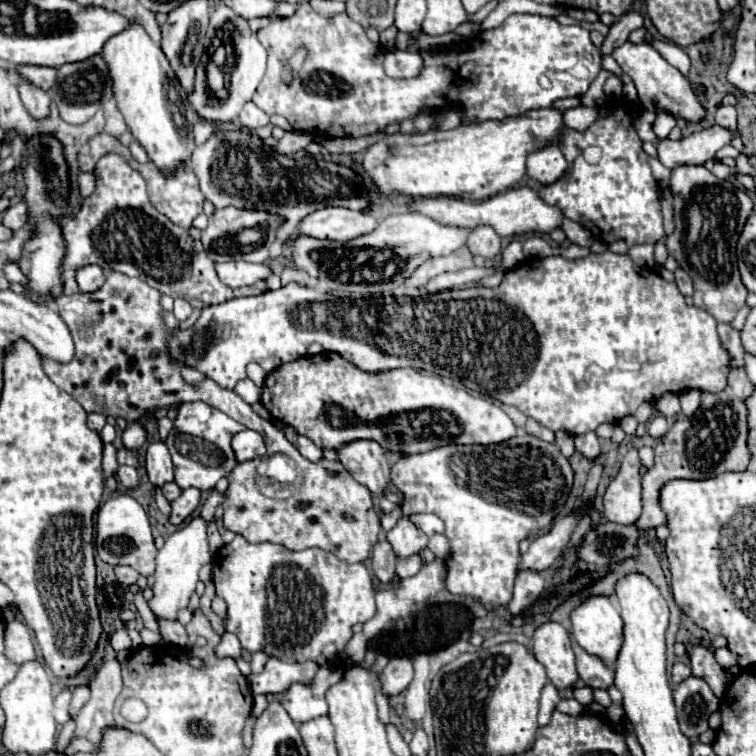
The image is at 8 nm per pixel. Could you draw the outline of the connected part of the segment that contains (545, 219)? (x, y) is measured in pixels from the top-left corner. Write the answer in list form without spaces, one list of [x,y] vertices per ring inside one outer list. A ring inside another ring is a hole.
[[[529,186],[509,188],[507,192],[499,192],[497,196],[487,198],[483,202],[463,202],[459,198],[421,198],[413,202],[413,210],[447,226],[463,226],[463,228],[491,226],[495,228],[495,232],[499,232],[501,238],[515,238],[521,234],[535,234],[535,232],[549,234],[551,230],[561,228],[565,218],[561,208],[543,202]]]

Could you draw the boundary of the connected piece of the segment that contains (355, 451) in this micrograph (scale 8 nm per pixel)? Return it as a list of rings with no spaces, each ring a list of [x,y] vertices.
[[[357,440],[351,444],[345,444],[341,450],[337,450],[339,462],[351,472],[351,476],[367,486],[373,494],[383,496],[387,486],[391,484],[389,478],[389,456],[377,442],[369,440]]]

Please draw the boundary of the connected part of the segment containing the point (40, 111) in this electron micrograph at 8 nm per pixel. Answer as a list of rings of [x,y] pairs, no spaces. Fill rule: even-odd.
[[[19,80],[19,94],[21,94],[21,100],[23,100],[27,112],[33,118],[41,120],[41,118],[49,116],[49,104],[51,104],[51,100],[49,100],[47,92],[27,84],[25,80]]]

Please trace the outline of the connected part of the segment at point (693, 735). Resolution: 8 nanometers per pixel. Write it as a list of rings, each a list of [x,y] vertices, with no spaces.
[[[689,676],[681,684],[677,684],[673,696],[681,732],[691,742],[697,742],[699,736],[709,730],[709,716],[719,710],[717,696],[711,692],[705,680],[695,676]]]

